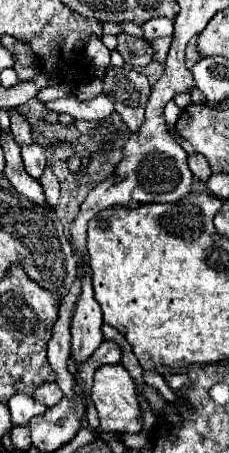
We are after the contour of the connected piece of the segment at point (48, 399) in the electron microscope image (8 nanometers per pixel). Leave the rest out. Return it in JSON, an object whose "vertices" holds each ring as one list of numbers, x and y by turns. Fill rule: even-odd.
{"vertices":[[44,382,44,384,40,384,38,388,36,388,36,392,34,392,34,398,38,400,38,402,42,402,44,406,54,406,54,404,58,404,60,400,62,400,62,392,60,392,60,386,56,384,56,382]]}

